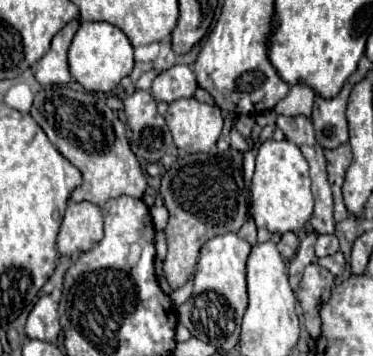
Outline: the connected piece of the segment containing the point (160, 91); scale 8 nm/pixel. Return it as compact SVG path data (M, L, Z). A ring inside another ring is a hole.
M175 65L163 73L159 73L153 81L151 95L159 101L173 103L183 97L193 97L197 89L195 73L189 65Z

